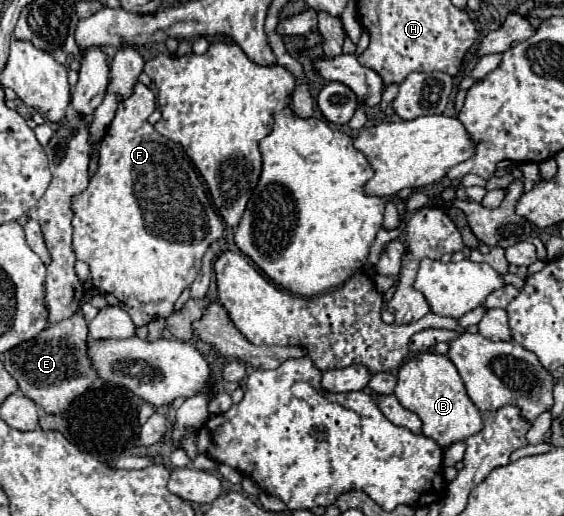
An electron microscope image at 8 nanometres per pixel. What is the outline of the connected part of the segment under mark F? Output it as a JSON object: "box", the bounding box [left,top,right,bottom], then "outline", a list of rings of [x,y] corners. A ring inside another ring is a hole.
{"box":[73,83,223,327],"outline":[[[137,83],[133,93],[117,105],[115,117],[99,143],[99,169],[89,187],[73,199],[73,251],[77,259],[89,263],[93,287],[109,305],[119,305],[129,313],[135,327],[143,327],[157,317],[169,317],[177,297],[195,281],[201,259],[211,243],[223,235],[223,221],[215,213],[205,185],[183,149],[159,135],[147,117],[155,111],[155,93]]]}

